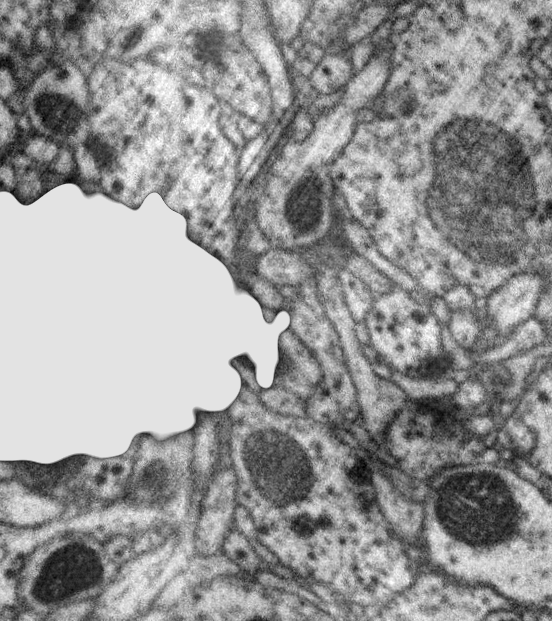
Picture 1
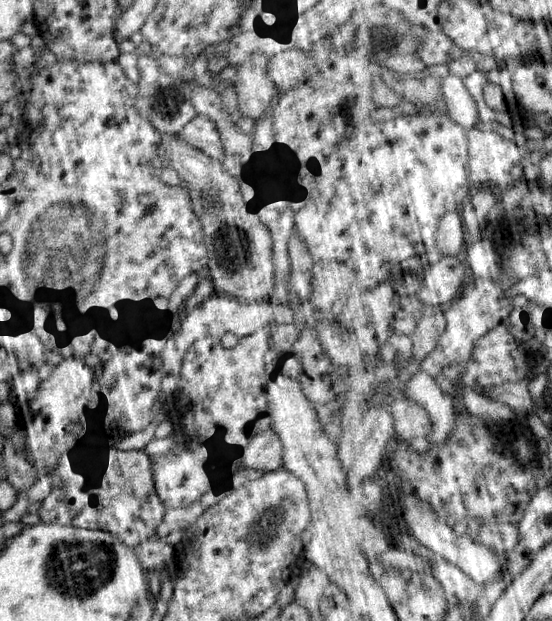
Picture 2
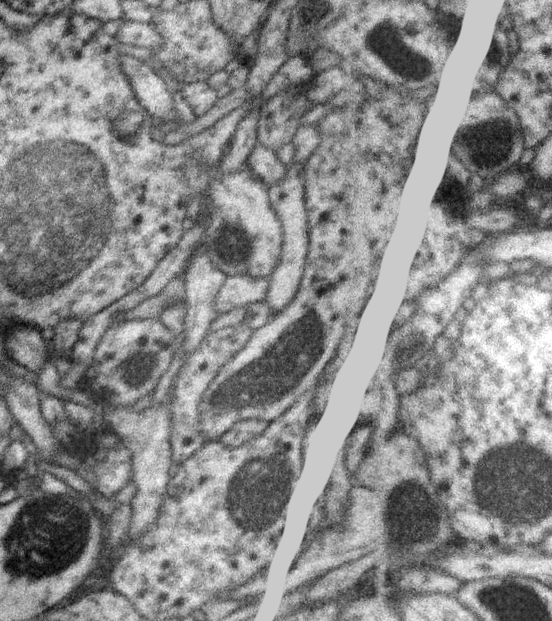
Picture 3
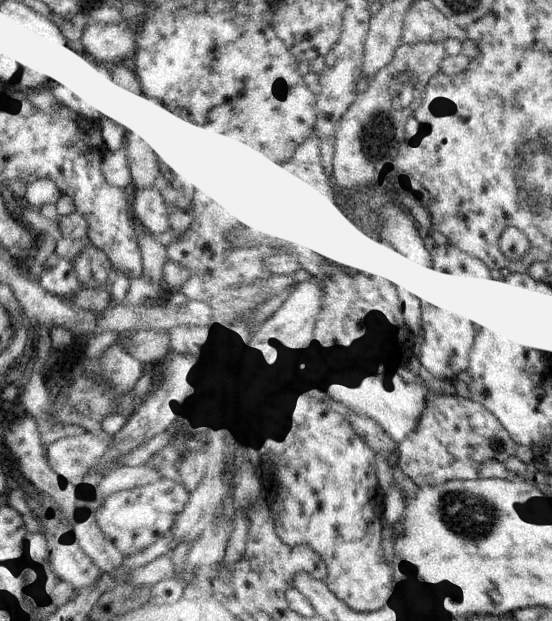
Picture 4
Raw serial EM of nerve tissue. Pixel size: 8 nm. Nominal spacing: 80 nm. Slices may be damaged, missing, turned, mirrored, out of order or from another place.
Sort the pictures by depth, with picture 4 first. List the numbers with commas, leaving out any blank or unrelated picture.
4, 2, 1, 3

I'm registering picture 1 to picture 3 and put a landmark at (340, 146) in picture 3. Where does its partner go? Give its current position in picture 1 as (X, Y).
(190, 126)

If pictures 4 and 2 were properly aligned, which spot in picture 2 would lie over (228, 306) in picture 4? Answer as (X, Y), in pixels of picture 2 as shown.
(347, 377)

